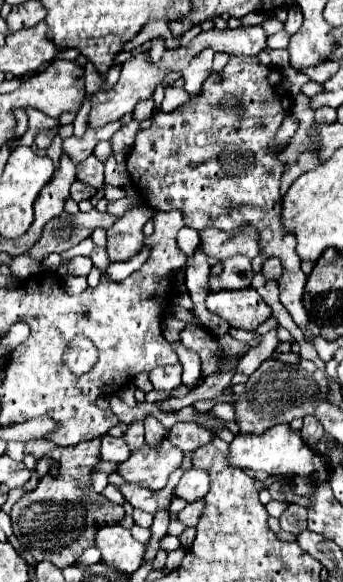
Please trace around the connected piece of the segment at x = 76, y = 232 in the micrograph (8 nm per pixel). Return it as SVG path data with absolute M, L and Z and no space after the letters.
M91 209L87 213L69 215L63 213L59 219L51 219L47 227L43 229L43 235L35 247L31 247L29 255L35 261L43 261L49 253L63 253L71 247L75 247L79 241L87 239L95 227L111 227L115 223L115 217L109 213L99 213L97 209Z

